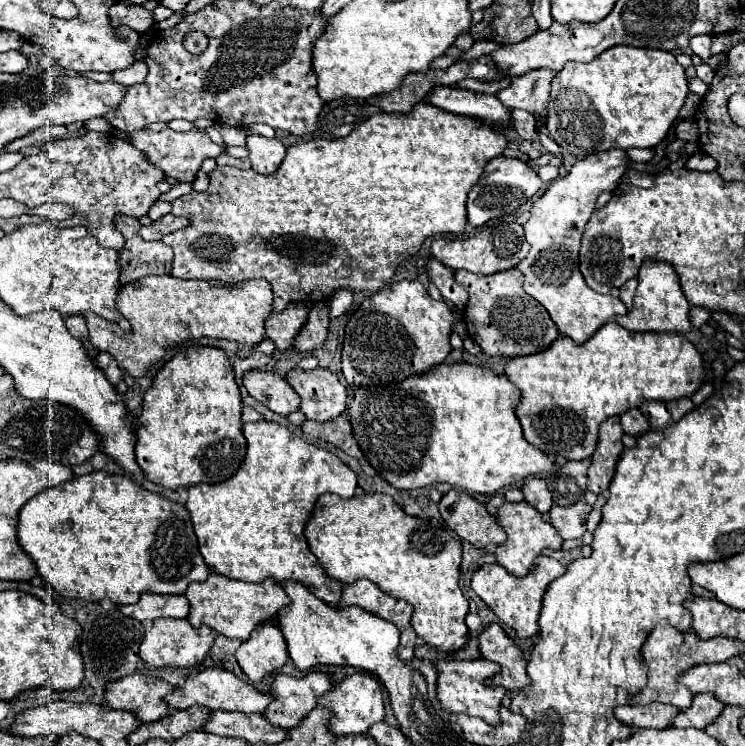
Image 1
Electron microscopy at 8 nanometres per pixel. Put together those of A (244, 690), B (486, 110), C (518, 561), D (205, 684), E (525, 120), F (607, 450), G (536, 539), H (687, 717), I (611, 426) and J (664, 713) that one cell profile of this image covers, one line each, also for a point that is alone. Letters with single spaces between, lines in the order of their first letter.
A D
B
C G
E
F I
H
J

